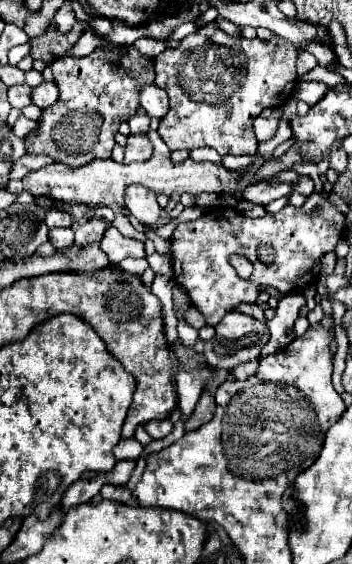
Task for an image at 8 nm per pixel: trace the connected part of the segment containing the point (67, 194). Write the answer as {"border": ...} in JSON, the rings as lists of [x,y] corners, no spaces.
{"border":[[[149,130],[147,136],[151,138],[151,144],[155,146],[153,156],[145,162],[135,162],[135,164],[117,164],[111,158],[109,160],[95,160],[89,162],[87,166],[79,166],[79,168],[71,168],[65,164],[51,164],[45,166],[37,172],[27,174],[27,178],[23,180],[25,190],[29,190],[33,196],[51,196],[57,202],[67,202],[67,204],[87,204],[87,206],[107,206],[113,212],[123,212],[123,186],[127,184],[143,184],[145,188],[153,190],[155,194],[201,194],[201,192],[213,192],[213,194],[241,194],[249,184],[261,182],[261,180],[271,180],[273,176],[277,176],[279,172],[285,172],[289,168],[293,168],[295,164],[305,164],[307,158],[303,158],[303,152],[299,150],[299,146],[293,146],[287,154],[283,154],[281,158],[271,158],[265,160],[261,164],[261,168],[257,170],[227,170],[221,164],[213,164],[213,162],[195,162],[191,158],[187,158],[185,162],[171,162],[169,158],[169,150],[167,144],[161,142],[159,134],[155,130]]]}

